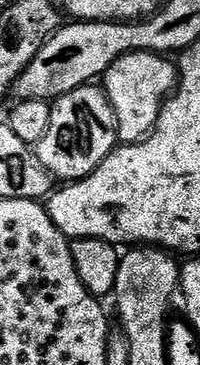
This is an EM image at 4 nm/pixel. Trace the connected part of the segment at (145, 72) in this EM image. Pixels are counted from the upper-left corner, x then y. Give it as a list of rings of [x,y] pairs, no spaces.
[[[127,53],[104,72],[102,88],[108,94],[120,124],[119,144],[139,145],[145,137],[152,134],[161,107],[178,85],[177,66],[168,61],[171,60],[159,53]]]

